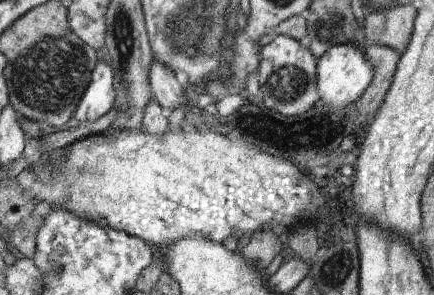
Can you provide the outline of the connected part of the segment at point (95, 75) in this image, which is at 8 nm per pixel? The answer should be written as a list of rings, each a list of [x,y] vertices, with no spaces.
[[[98,60],[89,79],[84,97],[78,101],[72,115],[80,122],[98,119],[104,115],[114,101],[114,87],[112,87],[112,65]]]

